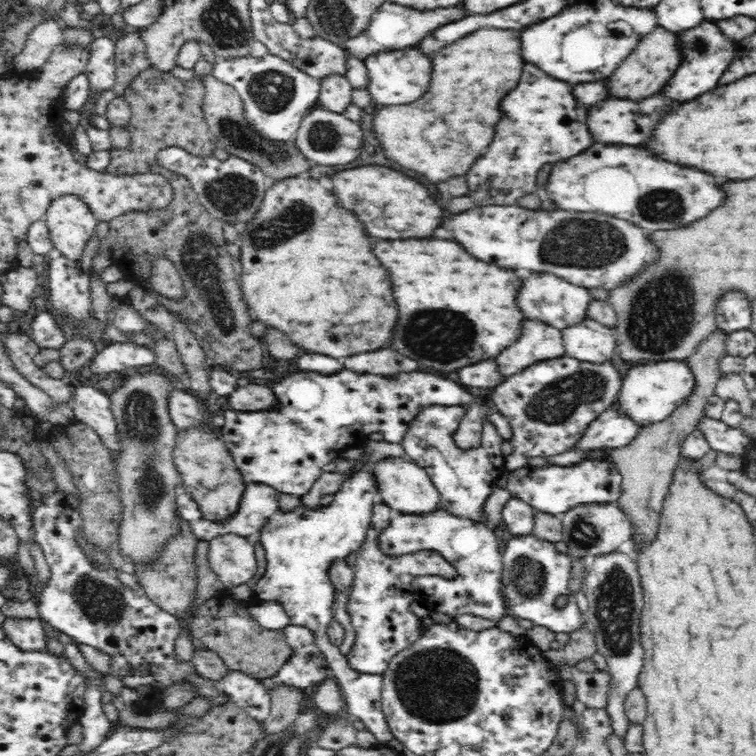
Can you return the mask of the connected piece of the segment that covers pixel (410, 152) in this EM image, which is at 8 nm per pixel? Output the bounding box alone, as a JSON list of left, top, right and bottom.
[372,27,524,184]

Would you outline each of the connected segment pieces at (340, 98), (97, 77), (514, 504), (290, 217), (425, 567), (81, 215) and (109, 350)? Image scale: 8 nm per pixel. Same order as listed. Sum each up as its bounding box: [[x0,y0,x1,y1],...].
[[319,72,353,113],[86,38,116,88],[501,497,535,536],[236,175,394,360],[346,501,456,675],[44,192,99,258],[90,343,155,372]]

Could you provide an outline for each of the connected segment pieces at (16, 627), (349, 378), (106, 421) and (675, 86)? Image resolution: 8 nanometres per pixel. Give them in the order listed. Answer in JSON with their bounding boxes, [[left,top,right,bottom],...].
[[2,619,48,652],[220,369,510,498],[68,385,119,455],[662,18,735,102]]

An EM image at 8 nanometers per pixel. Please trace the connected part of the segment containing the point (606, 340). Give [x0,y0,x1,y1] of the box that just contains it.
[562,319,614,362]

